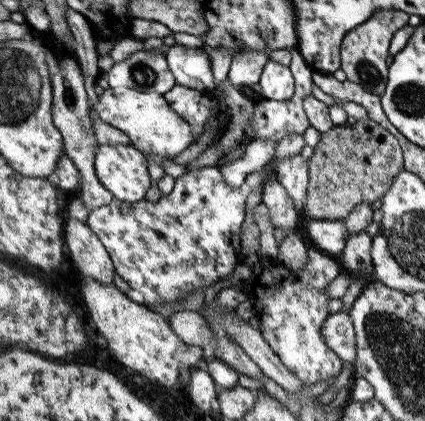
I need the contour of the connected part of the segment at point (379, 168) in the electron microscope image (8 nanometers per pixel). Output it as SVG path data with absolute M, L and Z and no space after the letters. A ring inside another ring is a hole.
M368 117L353 127L333 126L323 132L308 159L308 186L303 215L308 220L343 220L361 202L372 204L404 169L403 150L394 135Z

